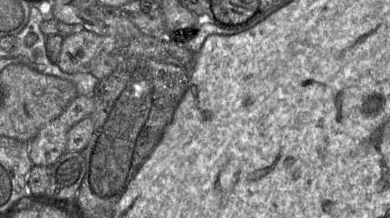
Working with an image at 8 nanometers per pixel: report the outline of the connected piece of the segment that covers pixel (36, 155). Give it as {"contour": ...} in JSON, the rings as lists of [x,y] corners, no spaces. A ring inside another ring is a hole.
{"contour":[[[56,118],[44,125],[29,142],[29,157],[35,166],[52,166],[65,152],[70,127]]]}

